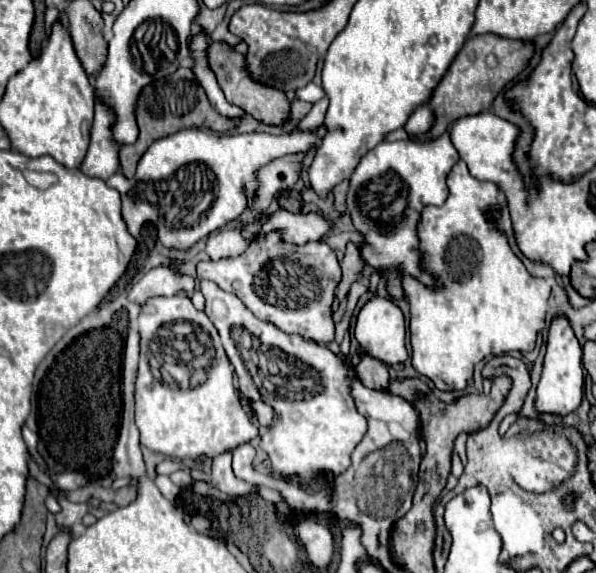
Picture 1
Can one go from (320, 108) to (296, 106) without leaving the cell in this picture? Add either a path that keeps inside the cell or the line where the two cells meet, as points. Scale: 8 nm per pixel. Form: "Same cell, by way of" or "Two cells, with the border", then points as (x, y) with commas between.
Two cells, with the border (298, 124), (298, 122), (300, 122), (302, 118), (305, 118), (307, 116), (307, 113), (309, 113), (309, 111), (313, 108), (314, 104)

